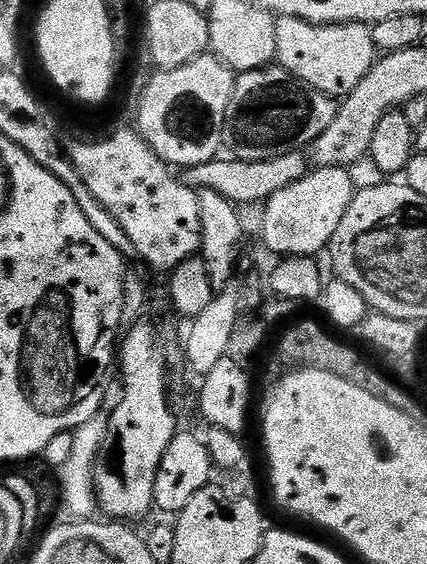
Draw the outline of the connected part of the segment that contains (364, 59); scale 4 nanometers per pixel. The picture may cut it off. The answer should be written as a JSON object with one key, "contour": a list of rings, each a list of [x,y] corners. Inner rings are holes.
{"contour":[[[284,16],[276,19],[278,63],[287,71],[292,72],[297,79],[311,88],[321,90],[332,98],[346,98],[371,72],[377,59],[377,49],[373,42],[371,28],[366,24],[313,24],[309,20],[301,20],[298,16]]]}

